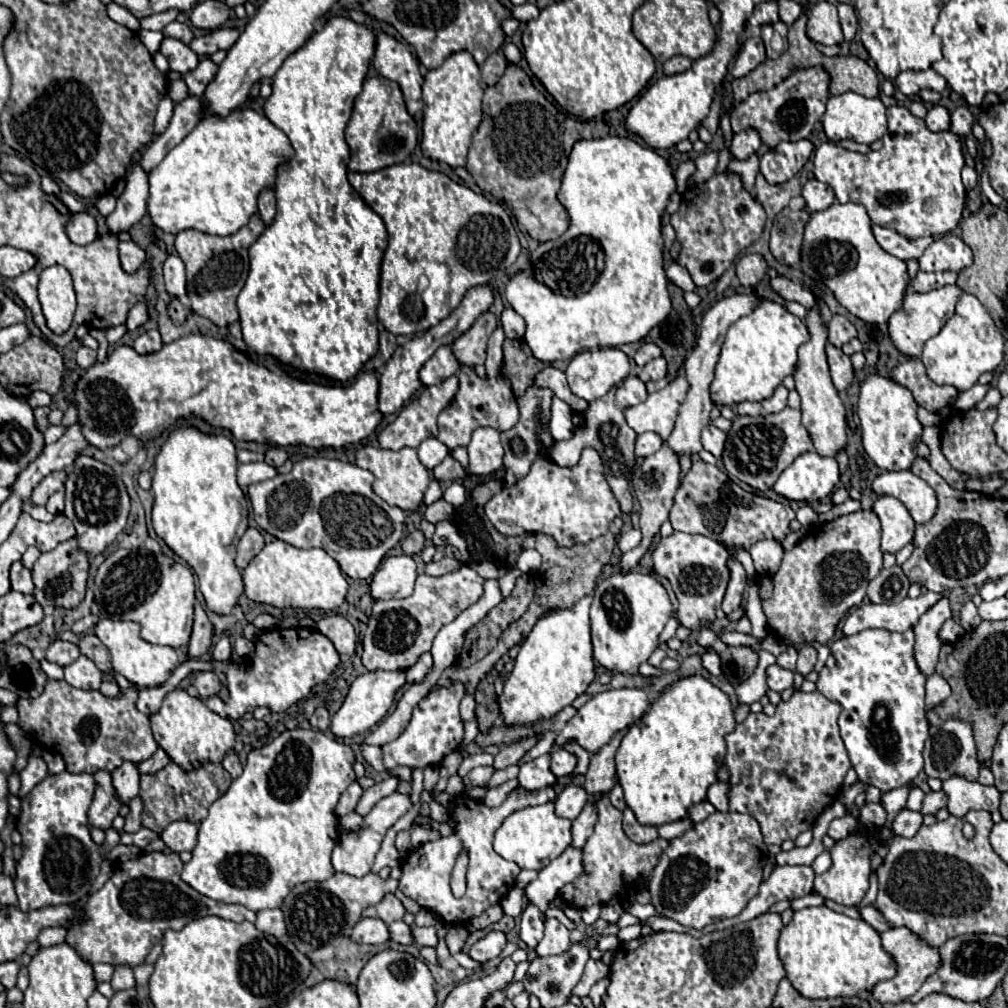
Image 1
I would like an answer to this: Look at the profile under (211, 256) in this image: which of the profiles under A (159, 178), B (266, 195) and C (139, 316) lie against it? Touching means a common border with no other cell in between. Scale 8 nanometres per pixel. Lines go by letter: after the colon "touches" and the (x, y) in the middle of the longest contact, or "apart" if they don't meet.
A: touches (217, 235)
B: touches (261, 217)
C: apart

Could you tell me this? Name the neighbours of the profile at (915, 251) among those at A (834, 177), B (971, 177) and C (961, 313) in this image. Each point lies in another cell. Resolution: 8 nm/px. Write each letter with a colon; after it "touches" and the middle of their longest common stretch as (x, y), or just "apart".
A: touches (902, 234)
B: apart
C: apart

